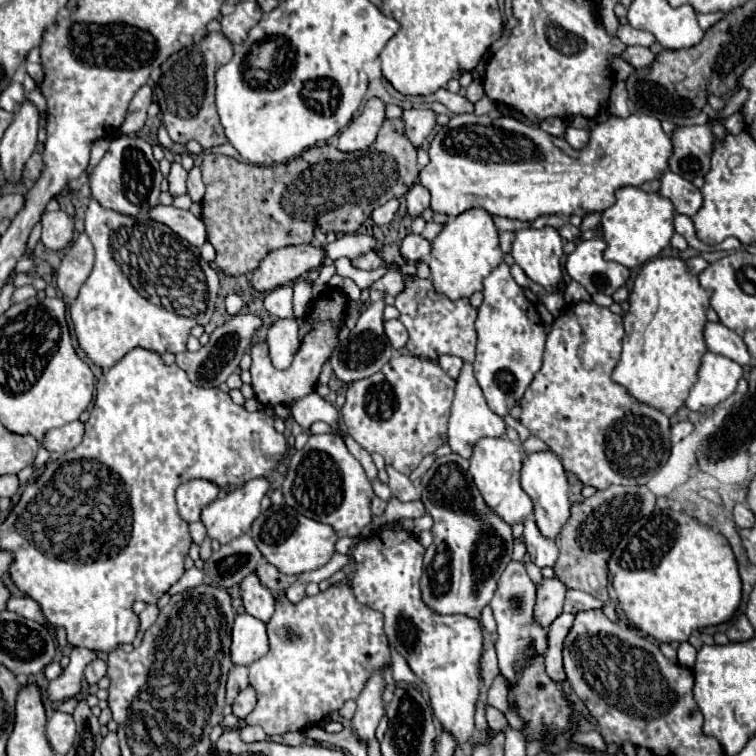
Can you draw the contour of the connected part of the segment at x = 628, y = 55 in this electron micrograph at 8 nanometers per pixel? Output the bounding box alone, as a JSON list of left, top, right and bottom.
[620,47,654,69]

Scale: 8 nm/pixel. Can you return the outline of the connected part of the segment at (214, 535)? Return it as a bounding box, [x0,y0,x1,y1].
[200,479,268,545]

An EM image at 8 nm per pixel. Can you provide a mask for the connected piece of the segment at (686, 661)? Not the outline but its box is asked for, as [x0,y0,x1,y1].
[678,643,696,669]

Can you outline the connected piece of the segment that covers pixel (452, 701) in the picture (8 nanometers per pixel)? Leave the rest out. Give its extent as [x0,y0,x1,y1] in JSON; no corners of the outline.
[352,527,482,745]

